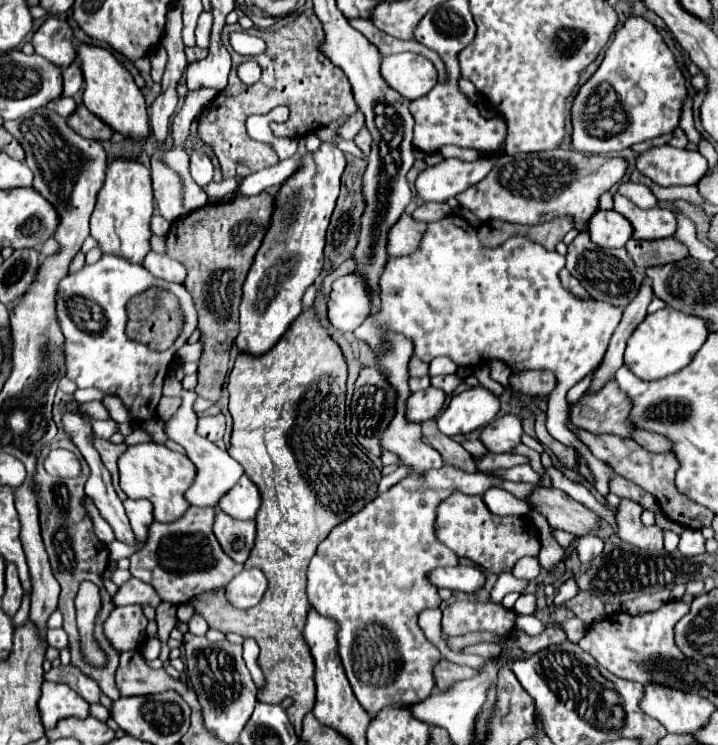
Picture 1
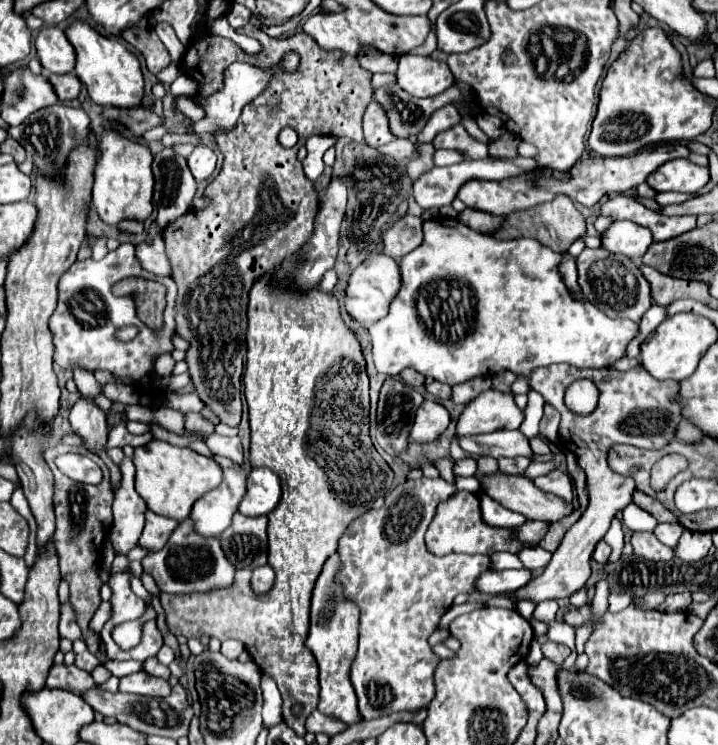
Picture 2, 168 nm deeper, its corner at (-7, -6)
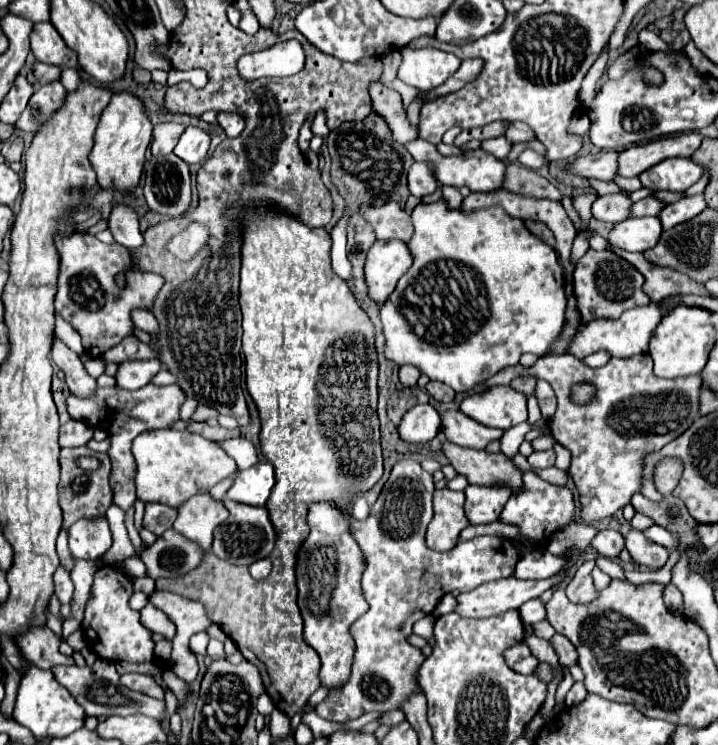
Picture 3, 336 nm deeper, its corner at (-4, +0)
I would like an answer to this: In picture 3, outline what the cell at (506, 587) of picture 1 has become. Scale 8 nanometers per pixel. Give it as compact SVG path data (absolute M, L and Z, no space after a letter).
M429 615L429 617L425 617L425 619L421 619L421 621L417 621L417 623L415 623L413 633L415 633L415 635L419 635L419 637L429 639L429 637L433 637L433 625L435 625L435 617L433 617L433 615Z

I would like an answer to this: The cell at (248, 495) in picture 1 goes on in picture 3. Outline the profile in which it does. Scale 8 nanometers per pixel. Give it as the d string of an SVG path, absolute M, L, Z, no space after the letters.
M261 461L253 467L237 473L233 487L227 491L227 497L237 503L263 507L269 499L273 485L275 485L273 465L269 461Z

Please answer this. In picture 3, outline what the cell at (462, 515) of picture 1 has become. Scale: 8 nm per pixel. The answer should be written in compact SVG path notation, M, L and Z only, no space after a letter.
M437 489L433 497L435 515L427 527L427 547L433 551L449 551L457 545L459 533L469 525L465 515L465 493Z

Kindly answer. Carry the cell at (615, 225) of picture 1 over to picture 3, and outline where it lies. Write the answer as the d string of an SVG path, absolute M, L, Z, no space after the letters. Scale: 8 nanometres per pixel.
M631 217L613 225L607 243L625 251L647 251L657 243L661 223L657 217Z

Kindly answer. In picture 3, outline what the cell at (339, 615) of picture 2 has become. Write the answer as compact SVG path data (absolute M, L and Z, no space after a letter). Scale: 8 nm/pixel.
M317 503L309 507L311 533L297 555L299 609L305 621L305 643L321 657L321 685L339 689L351 673L355 641L349 627L367 613L367 601L361 593L361 575L365 569L363 553L349 533L349 517L333 505Z

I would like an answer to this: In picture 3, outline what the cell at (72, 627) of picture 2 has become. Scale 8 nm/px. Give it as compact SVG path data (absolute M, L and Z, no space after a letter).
M59 567L55 573L55 595L59 597L61 605L69 603L73 597L73 581L71 581L69 573L63 571L63 567Z

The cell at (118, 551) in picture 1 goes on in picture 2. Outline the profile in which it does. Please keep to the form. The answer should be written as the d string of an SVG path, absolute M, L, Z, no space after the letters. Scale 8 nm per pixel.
M148 511L146 513L146 527L142 531L138 545L148 547L150 551L160 551L176 527L178 527L176 519L168 519L168 517L156 515L154 511Z

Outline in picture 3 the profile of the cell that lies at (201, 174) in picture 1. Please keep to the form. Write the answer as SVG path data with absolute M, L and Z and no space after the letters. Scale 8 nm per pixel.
M187 127L175 147L175 155L189 165L201 163L207 157L207 151L209 151L209 135L199 127Z

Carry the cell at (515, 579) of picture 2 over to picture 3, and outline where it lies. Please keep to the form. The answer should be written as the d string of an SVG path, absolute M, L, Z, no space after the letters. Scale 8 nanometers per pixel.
M535 549L529 555L523 555L515 567L513 577L517 579L547 579L563 569L563 559L551 555L547 549Z

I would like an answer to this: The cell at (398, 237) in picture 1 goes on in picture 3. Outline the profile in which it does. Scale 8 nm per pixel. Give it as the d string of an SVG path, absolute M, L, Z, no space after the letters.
M391 201L381 207L365 207L361 213L373 225L377 239L381 239L381 241L399 239L403 243L411 241L411 237L413 237L411 217L397 203Z

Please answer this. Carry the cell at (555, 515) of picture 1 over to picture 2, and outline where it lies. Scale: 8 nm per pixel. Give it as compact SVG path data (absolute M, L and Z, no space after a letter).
M496 471L480 479L482 491L500 505L522 513L526 519L554 523L574 511L572 503L562 501L552 493L540 491L530 479L522 475L508 475Z

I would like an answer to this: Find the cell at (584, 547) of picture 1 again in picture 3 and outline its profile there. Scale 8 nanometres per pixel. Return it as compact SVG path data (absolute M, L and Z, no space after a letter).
M599 531L597 537L591 541L591 547L603 555L603 557L609 557L609 559L615 559L619 555L619 551L623 549L625 545L625 539L621 533L617 531Z

